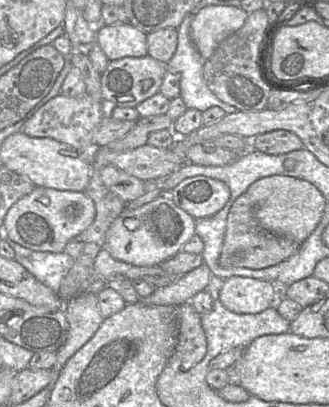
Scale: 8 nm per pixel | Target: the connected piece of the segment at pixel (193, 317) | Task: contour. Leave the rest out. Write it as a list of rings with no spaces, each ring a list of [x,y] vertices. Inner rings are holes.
[[[191,302],[178,307],[178,338],[173,355],[180,360],[181,371],[189,371],[197,365],[207,351],[206,336],[201,324],[201,315]]]

